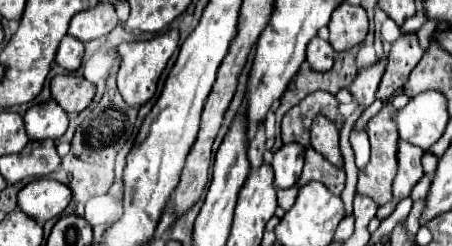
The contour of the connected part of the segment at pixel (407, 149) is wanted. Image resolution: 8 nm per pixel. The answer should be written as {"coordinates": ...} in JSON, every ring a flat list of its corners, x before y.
{"coordinates":[[399,140,399,148,397,148,397,160,399,160,399,172,393,180,393,200,385,206,381,206,377,210,377,218,379,220,385,220,391,216,391,212,395,210,395,206,409,198,413,186,423,178,423,166,421,166,421,156,423,156,423,150,405,142,405,140]]}

